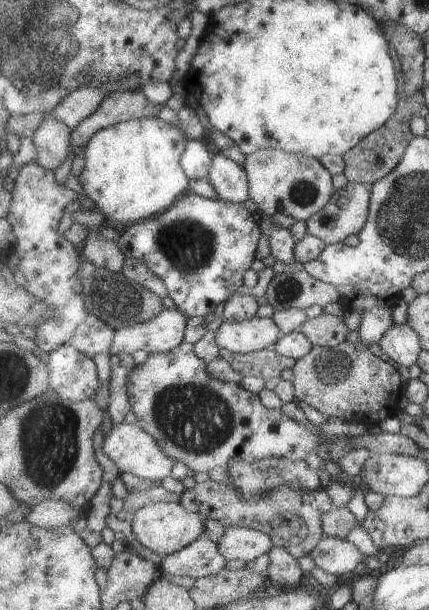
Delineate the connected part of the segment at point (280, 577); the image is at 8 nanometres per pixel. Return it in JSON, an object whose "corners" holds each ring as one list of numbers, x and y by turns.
{"corners":[[275,547,270,552,270,557,271,565,267,576,271,583,278,584,284,590,287,590,286,587,299,588,305,572,299,567,298,560,290,555,287,549]]}

